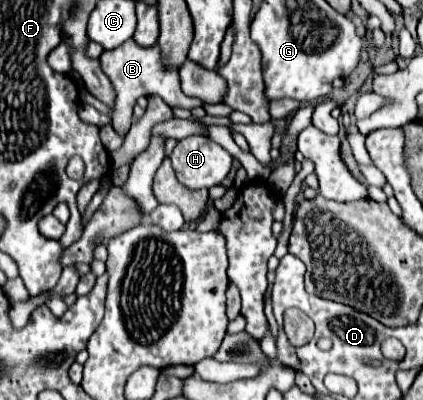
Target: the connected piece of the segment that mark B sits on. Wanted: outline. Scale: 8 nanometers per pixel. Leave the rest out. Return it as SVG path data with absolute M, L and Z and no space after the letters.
M129 39L121 47L115 47L113 51L103 51L99 61L101 61L103 73L109 77L109 81L113 83L113 89L115 89L115 115L113 115L111 123L113 123L113 129L117 131L117 135L121 135L121 137L125 137L129 133L133 105L136 104L137 99L140 97L159 95L169 107L193 109L193 107L203 105L201 99L189 97L189 95L185 95L181 91L177 69L173 69L173 67L167 69L165 67L163 57L161 57L161 49L157 45L145 49L145 47L137 45L133 39Z

